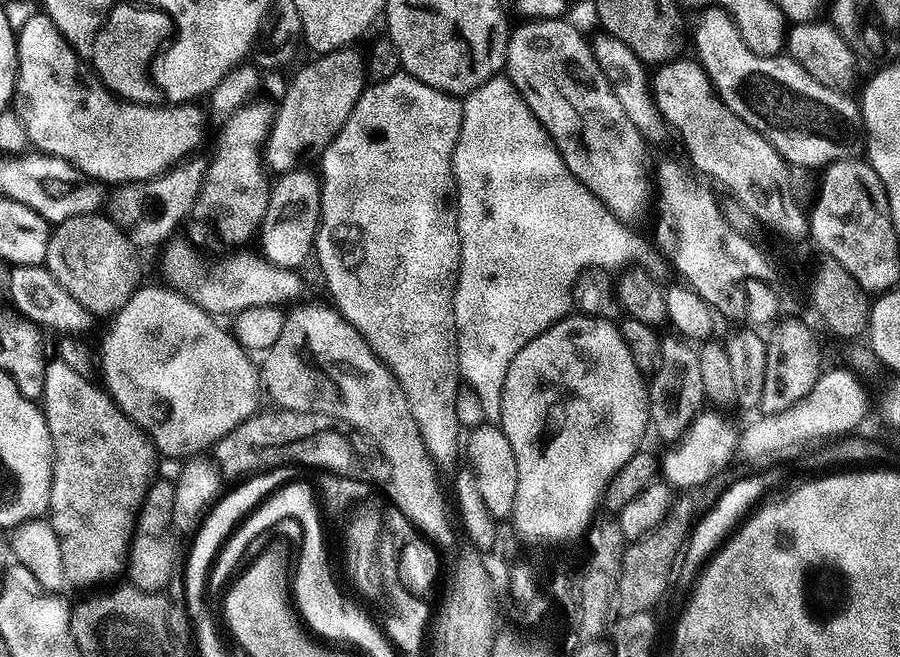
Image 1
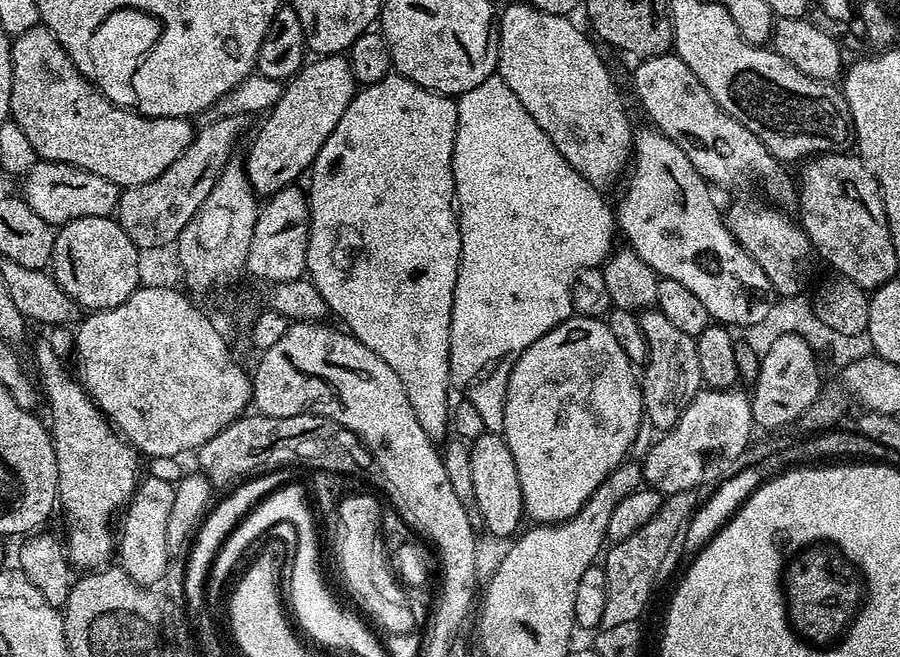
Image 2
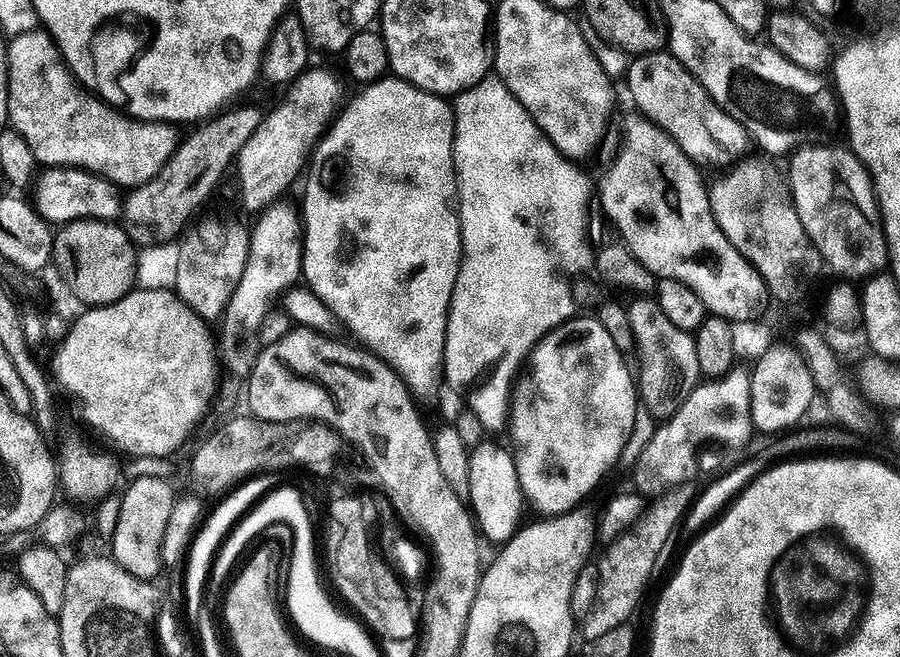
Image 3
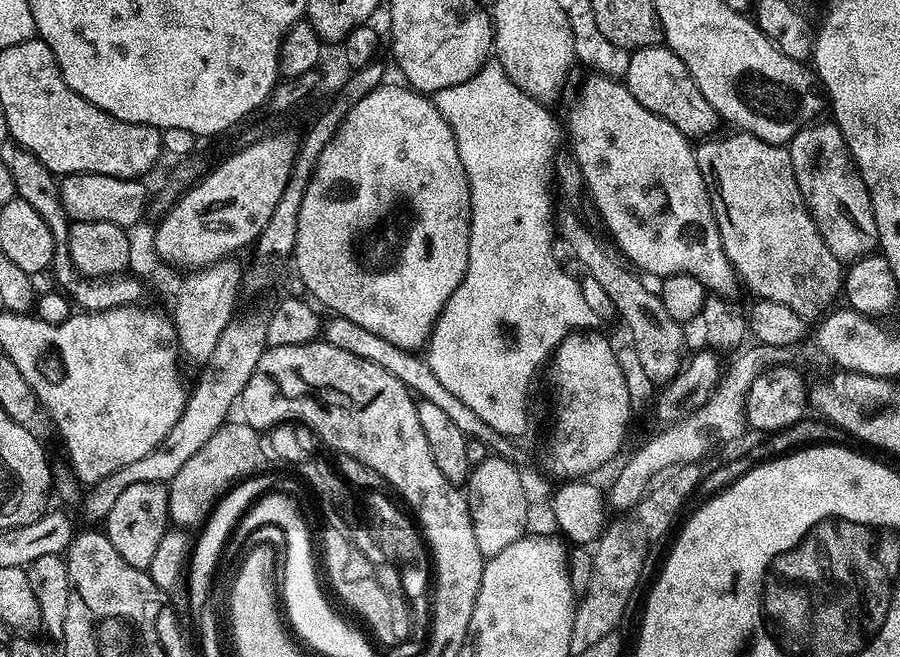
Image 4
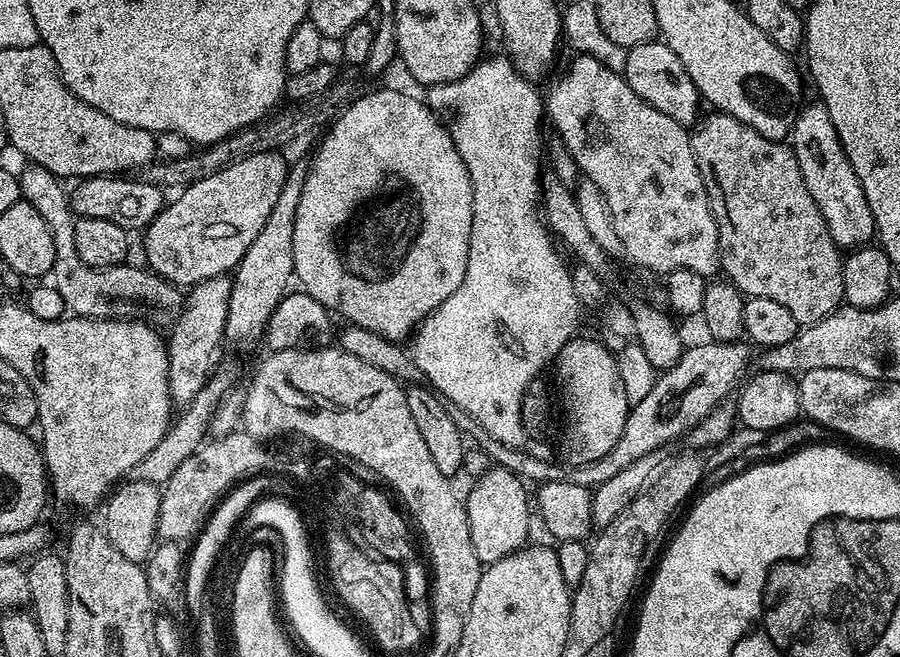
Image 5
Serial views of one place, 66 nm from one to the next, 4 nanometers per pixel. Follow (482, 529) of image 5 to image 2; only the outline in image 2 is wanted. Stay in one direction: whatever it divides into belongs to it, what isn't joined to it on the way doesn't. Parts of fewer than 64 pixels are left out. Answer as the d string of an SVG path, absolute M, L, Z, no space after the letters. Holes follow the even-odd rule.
M485 434L471 441L470 470L474 470L475 511L496 536L511 537L522 521L524 499L521 496L518 470L503 435Z

